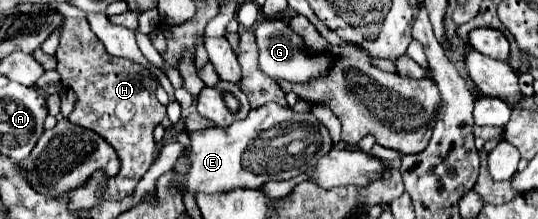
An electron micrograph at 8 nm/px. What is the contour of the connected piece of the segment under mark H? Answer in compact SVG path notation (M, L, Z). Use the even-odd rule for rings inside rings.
M87 17L65 19L55 57L63 87L71 87L77 93L77 105L69 121L101 135L119 155L121 169L107 181L107 199L119 201L131 197L137 181L151 167L155 147L153 129L165 117L165 105L153 93L155 83L151 85L151 73L137 63L109 55L91 30Z

